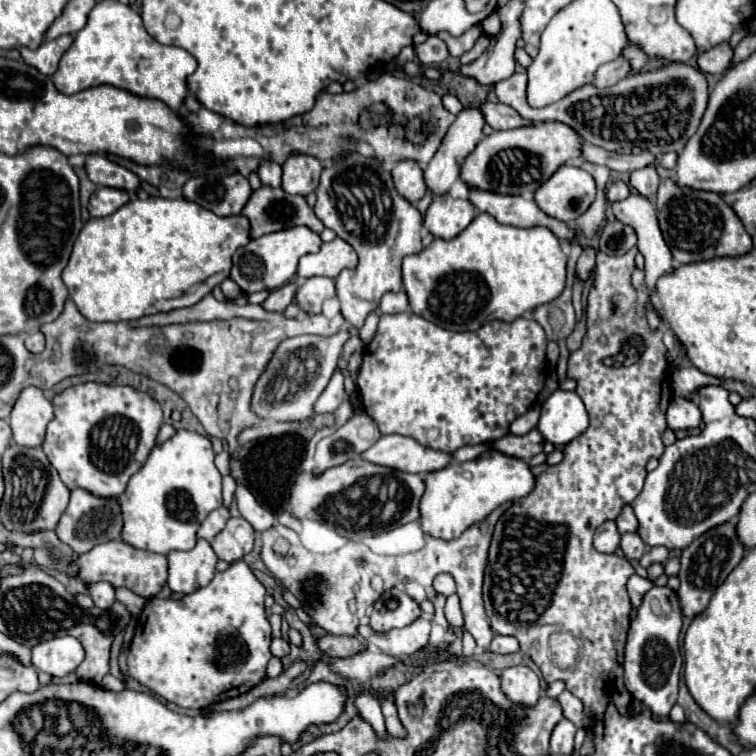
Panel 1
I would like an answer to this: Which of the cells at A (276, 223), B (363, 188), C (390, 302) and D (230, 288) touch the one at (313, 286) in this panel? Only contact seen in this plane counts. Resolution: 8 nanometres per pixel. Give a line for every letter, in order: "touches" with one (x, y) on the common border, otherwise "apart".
A: apart
B: touches (334, 288)
C: apart
D: apart

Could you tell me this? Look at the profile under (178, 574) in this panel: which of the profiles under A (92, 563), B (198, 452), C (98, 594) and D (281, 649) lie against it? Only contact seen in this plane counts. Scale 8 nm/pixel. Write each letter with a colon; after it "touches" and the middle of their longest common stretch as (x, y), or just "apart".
A: touches (167, 569)
B: touches (182, 550)
C: apart
D: apart

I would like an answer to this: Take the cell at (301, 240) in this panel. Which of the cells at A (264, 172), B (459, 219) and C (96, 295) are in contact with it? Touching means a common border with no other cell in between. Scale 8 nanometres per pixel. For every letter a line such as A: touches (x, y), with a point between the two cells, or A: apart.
A: apart
B: apart
C: touches (233, 255)

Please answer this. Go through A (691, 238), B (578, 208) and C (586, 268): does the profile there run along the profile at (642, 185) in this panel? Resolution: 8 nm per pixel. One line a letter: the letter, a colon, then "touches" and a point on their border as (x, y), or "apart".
A: touches (658, 187)
B: apart
C: apart

